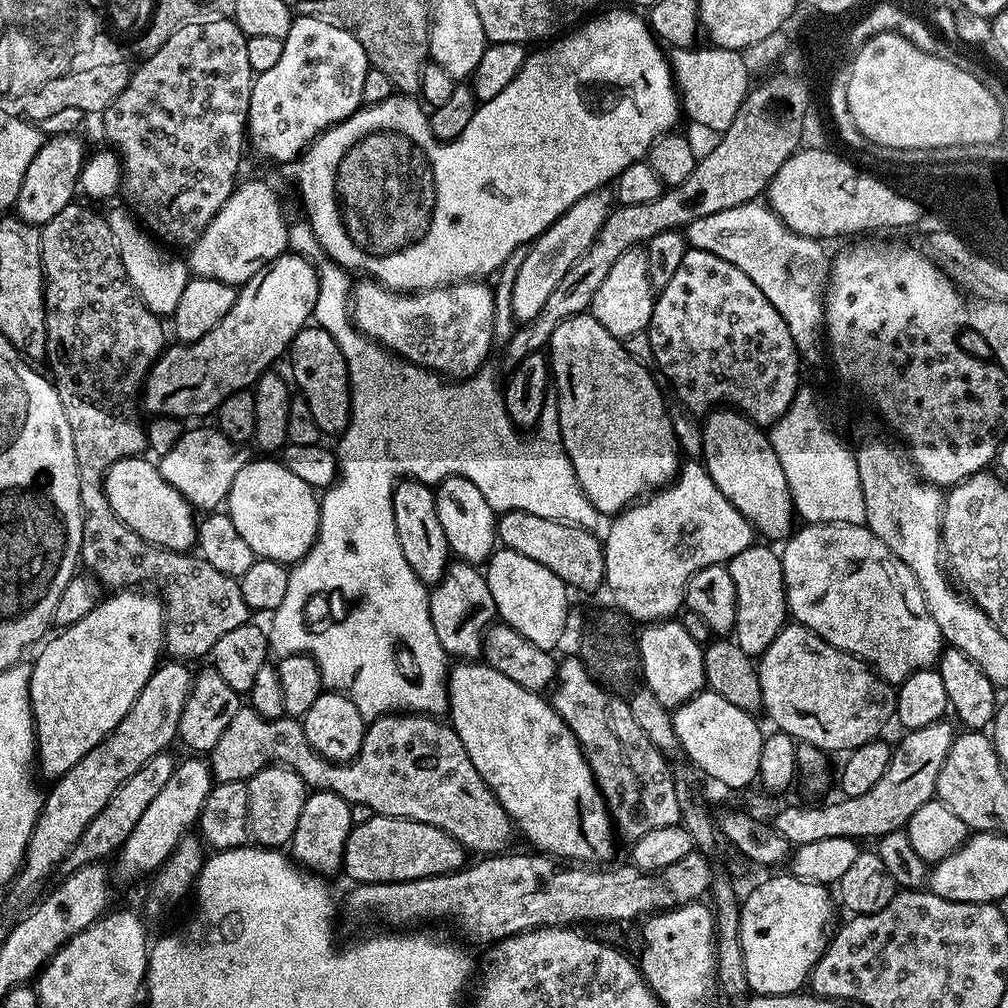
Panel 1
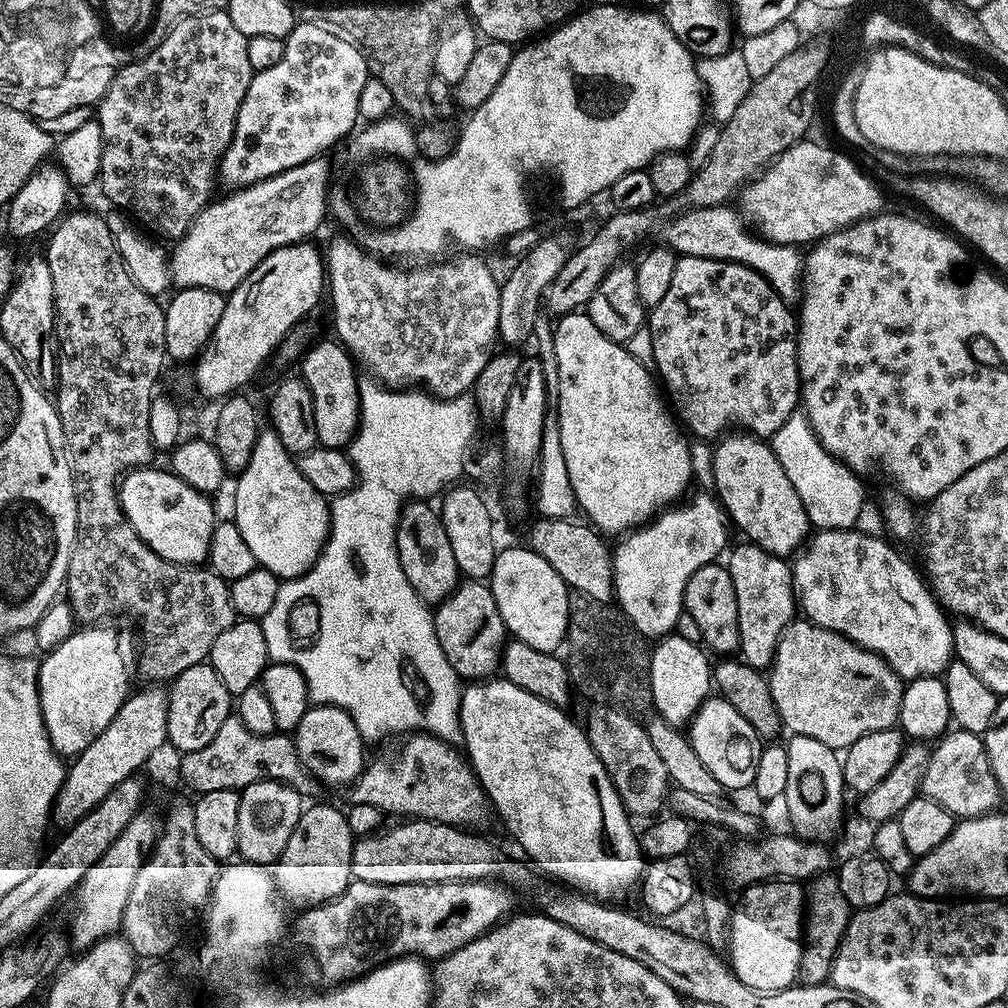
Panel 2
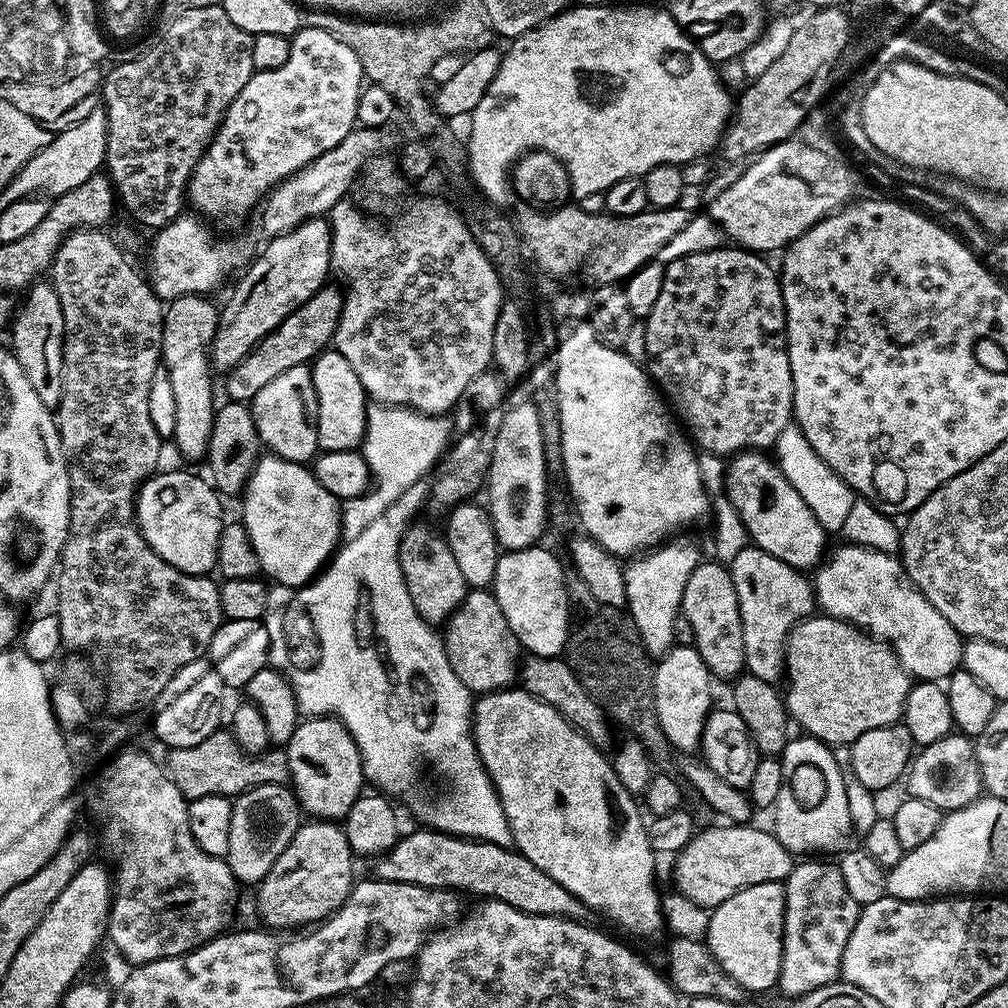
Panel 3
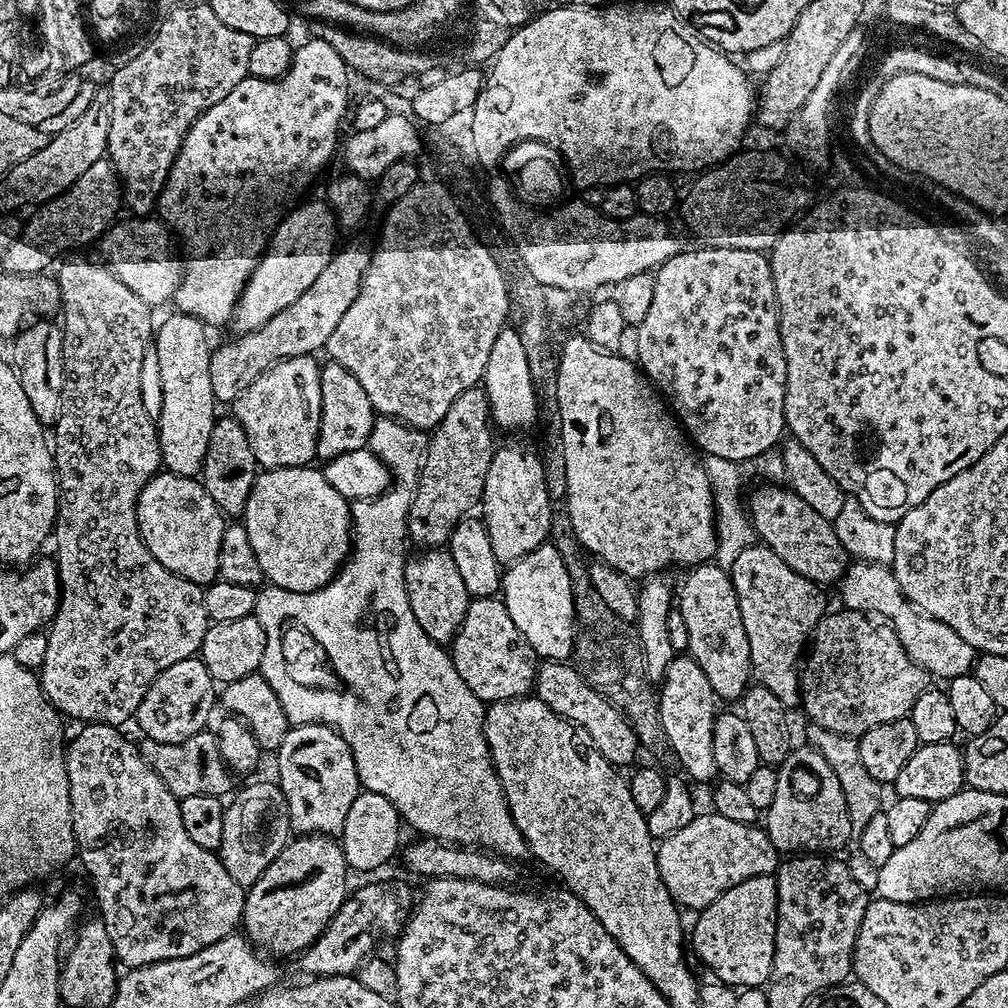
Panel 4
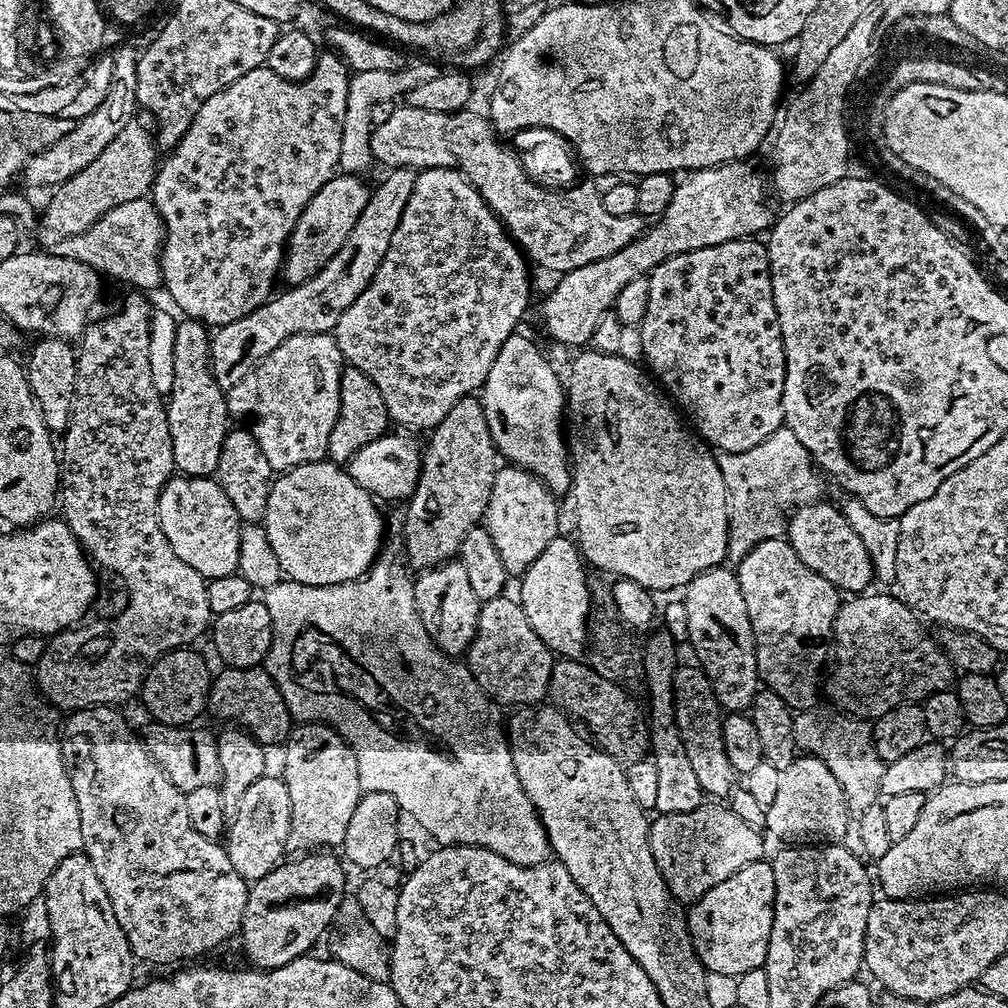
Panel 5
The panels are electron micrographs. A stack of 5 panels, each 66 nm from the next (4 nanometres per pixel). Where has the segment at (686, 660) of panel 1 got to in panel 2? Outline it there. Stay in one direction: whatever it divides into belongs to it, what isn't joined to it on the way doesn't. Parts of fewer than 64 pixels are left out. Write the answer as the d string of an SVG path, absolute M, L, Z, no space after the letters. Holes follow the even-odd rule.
M669 634L651 649L650 686L652 687L652 708L655 715L661 716L675 728L683 729L691 725L696 711L713 691L713 665L708 664L709 653L700 644L688 642L675 634Z

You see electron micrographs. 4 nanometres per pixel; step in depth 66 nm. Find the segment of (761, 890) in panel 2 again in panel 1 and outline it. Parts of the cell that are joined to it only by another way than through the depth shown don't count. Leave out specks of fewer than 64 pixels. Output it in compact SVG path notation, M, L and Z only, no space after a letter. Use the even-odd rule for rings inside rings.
M785 874L785 876L772 876L769 880L764 880L748 897L744 896L740 905L740 942L742 958L745 964L746 982L748 983L749 989L755 995L758 996L769 996L770 994L778 994L779 996L790 996L801 991L800 988L809 983L812 970L816 967L816 964L820 960L820 956L823 954L825 948L828 947L830 939L828 932L828 923L832 920L832 898L834 902L834 896L832 896L827 887L823 884L811 884L805 880L799 880L797 876L791 874Z

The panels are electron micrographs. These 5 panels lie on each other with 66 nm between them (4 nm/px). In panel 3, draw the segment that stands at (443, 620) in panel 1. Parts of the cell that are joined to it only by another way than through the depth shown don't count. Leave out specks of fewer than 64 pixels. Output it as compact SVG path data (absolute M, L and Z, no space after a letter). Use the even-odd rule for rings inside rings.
M469 591L456 613L446 621L444 630L442 643L446 650L446 658L450 658L454 674L462 678L462 686L466 686L469 692L498 692L517 683L522 649L514 630L510 630L510 622L506 622L506 614L502 614L502 606L498 606L491 591Z

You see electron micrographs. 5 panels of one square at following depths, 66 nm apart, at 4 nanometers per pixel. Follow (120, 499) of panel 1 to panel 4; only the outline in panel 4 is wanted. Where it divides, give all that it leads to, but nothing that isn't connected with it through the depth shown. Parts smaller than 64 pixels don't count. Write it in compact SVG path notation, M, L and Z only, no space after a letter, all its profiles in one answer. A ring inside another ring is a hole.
M161 471L152 477L140 495L138 512L148 548L162 566L201 586L211 584L220 576L226 517L199 479Z

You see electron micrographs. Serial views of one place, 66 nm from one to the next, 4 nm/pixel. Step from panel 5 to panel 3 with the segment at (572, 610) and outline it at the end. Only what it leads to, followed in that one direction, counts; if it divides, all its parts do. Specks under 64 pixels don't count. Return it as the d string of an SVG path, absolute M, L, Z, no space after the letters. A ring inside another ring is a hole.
M533 546L530 548L523 548L518 552L504 552L501 555L498 566L496 567L496 573L492 579L491 591L494 593L498 606L502 606L502 614L506 614L506 622L510 622L510 630L514 630L514 634L518 638L521 649L525 653L534 656L555 656L559 657L561 653L565 651L568 647L568 621L570 619L568 615L568 591L564 585L564 578L566 575L566 568L564 569L560 565L560 560L552 552L547 552L544 546Z

